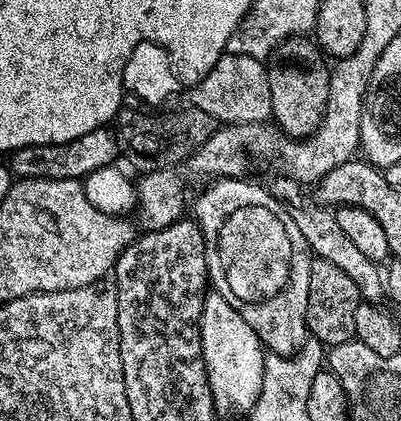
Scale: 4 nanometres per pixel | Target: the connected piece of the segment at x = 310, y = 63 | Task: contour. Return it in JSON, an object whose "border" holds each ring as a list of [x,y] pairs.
{"border":[[[288,40],[279,47],[277,58],[281,61],[270,67],[269,96],[271,97],[271,118],[288,138],[302,140],[313,134],[323,123],[329,104],[330,69],[325,65],[324,55],[311,40]]]}

